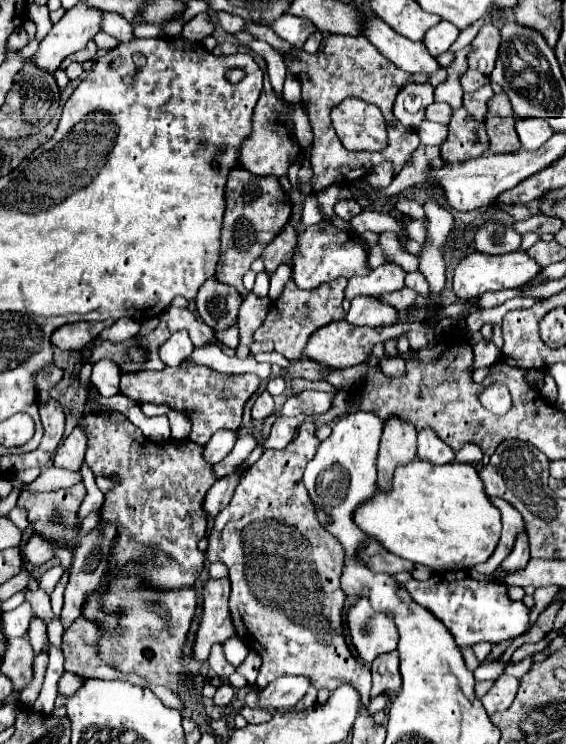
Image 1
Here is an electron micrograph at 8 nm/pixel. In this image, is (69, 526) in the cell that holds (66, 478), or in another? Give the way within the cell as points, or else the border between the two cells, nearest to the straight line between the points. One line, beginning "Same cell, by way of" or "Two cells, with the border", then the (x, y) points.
Two cells, with the border (23, 490), (50, 492), (51, 490), (56, 490), (59, 488), (68, 488), (82, 482)

